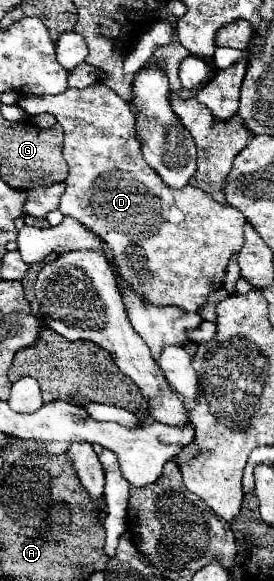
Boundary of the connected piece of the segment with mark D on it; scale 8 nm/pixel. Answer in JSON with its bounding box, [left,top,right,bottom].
[17,83,247,311]

